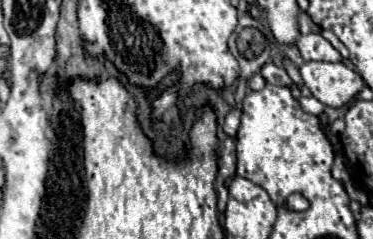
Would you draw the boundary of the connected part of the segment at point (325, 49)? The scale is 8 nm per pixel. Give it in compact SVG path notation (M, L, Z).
M319 33L301 35L297 39L297 49L305 61L341 61L339 51Z

